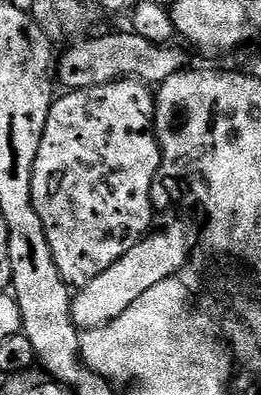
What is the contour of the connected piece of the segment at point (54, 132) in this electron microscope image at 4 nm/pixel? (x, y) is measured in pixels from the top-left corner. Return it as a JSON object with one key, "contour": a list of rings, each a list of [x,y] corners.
{"contour":[[[139,79],[74,89],[63,95],[53,100],[42,147],[38,147],[38,159],[34,159],[32,206],[38,211],[38,219],[42,219],[46,243],[50,243],[62,279],[70,287],[83,287],[90,279],[102,275],[106,267],[118,263],[153,228],[152,184],[161,162],[160,145],[153,129],[156,98],[153,90]]]}

